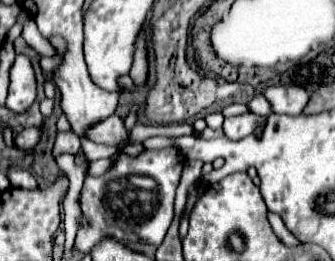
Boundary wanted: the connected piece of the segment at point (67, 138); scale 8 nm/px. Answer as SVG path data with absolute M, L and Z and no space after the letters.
M58 133L56 143L54 143L54 151L52 151L54 157L58 157L62 153L76 155L78 151L80 151L80 139L76 133Z

